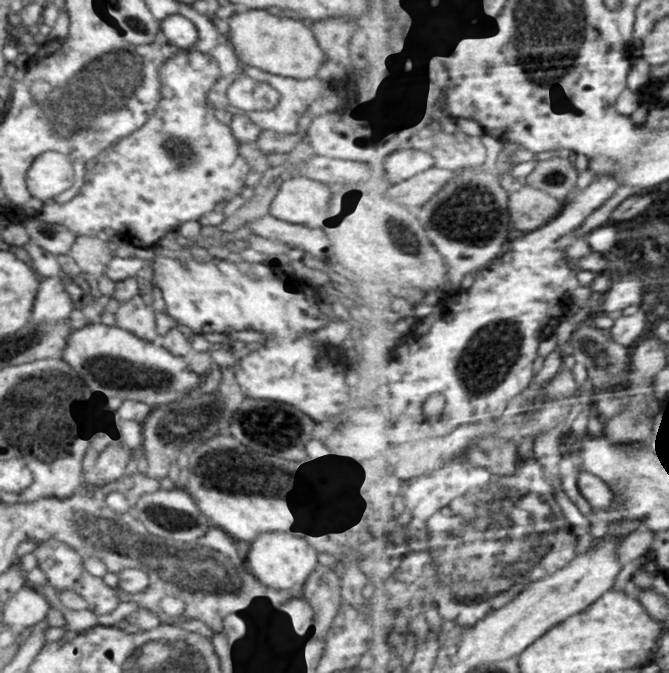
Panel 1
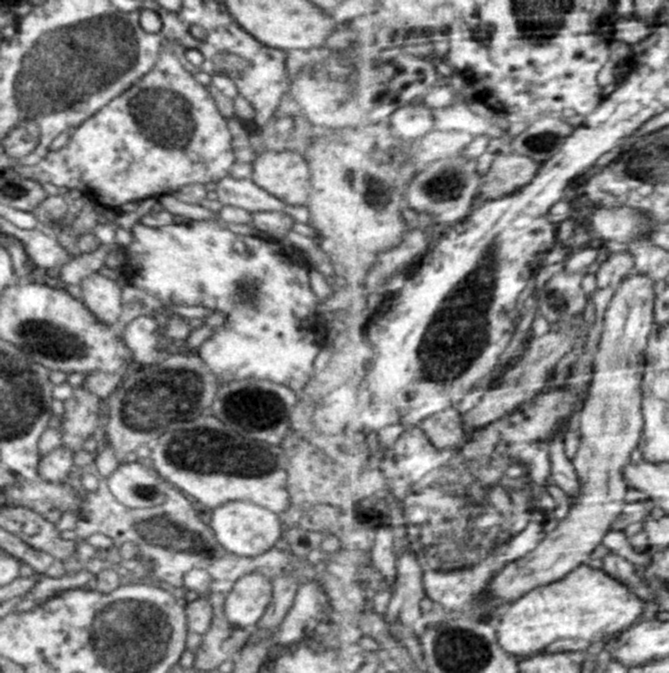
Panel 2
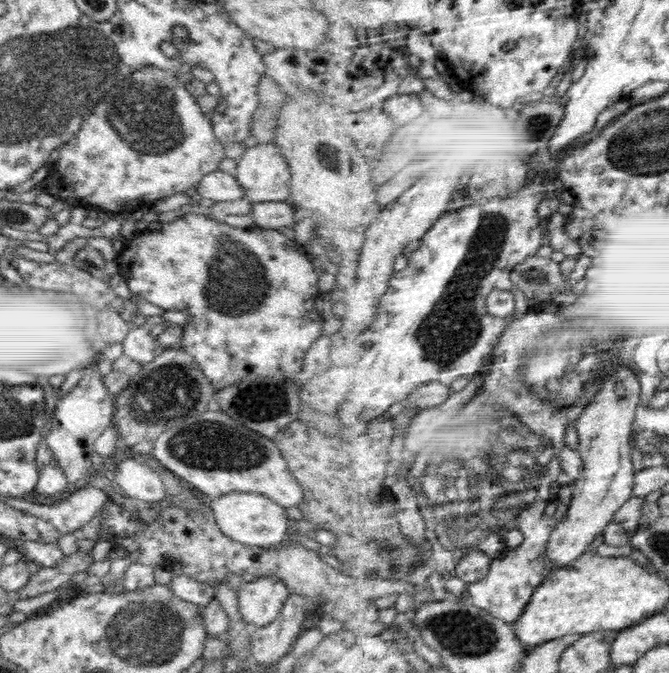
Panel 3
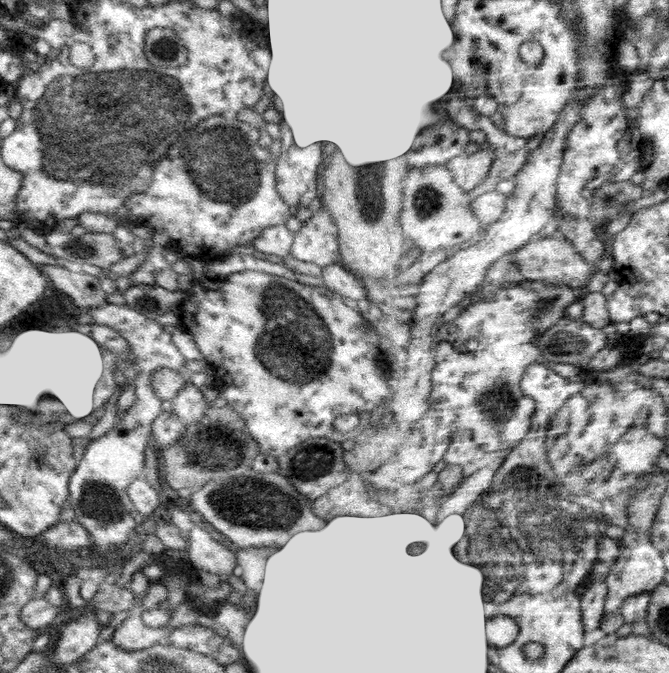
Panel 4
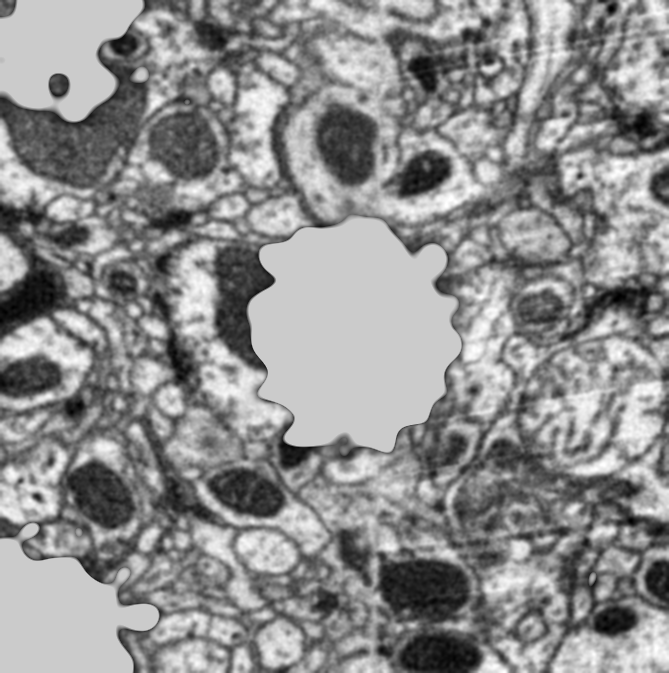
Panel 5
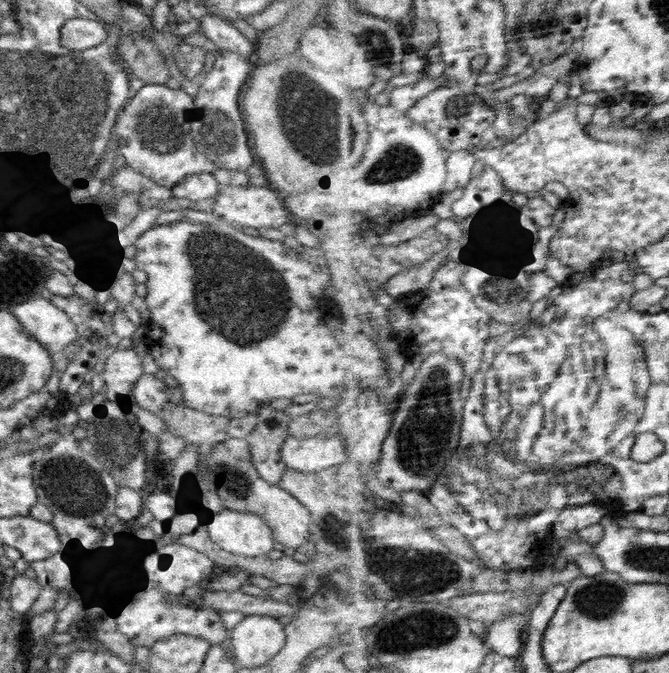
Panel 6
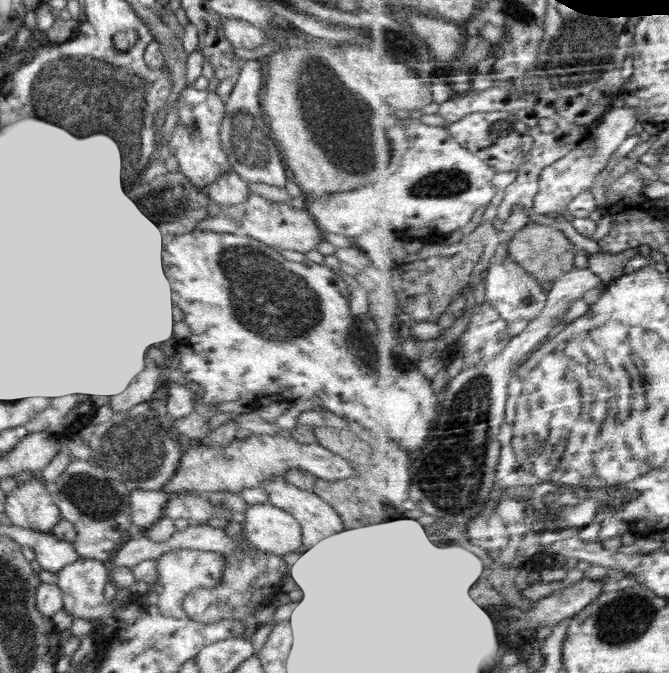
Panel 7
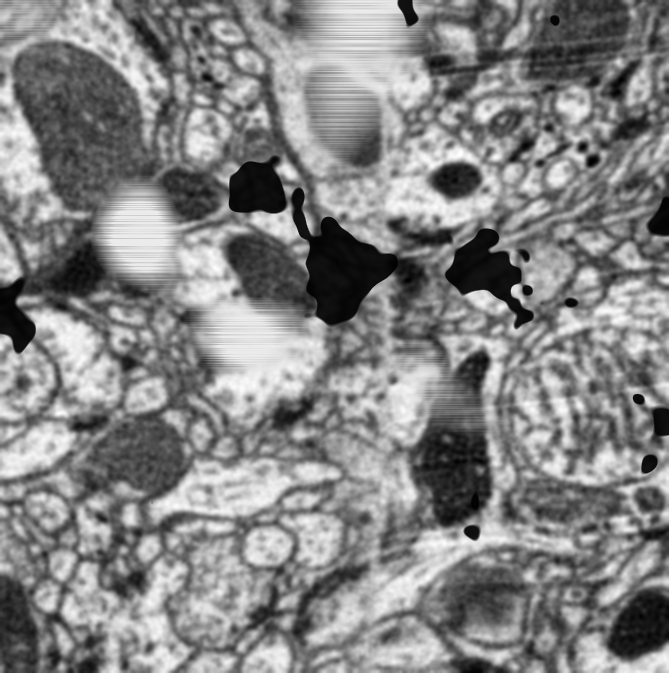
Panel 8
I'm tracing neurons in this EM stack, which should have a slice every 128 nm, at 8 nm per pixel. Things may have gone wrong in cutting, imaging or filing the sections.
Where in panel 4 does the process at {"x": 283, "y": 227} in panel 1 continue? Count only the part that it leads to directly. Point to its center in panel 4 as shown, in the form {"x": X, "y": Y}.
{"x": 275, "y": 241}

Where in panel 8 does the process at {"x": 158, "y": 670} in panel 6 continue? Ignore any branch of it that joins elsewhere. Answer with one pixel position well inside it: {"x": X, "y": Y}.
{"x": 202, "y": 672}

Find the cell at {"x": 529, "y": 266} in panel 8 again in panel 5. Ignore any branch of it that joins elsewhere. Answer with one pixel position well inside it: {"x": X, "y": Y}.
{"x": 532, "y": 235}

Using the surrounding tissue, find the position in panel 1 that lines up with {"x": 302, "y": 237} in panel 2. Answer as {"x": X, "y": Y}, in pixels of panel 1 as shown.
{"x": 315, "y": 263}

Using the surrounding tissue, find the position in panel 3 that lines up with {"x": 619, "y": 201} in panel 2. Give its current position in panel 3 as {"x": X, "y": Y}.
{"x": 613, "y": 194}

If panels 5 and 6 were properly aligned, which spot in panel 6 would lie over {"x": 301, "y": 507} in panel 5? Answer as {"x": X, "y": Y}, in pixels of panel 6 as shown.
{"x": 277, "y": 489}

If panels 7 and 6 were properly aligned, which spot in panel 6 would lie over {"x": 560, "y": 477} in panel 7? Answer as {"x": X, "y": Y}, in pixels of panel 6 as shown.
{"x": 529, "y": 457}

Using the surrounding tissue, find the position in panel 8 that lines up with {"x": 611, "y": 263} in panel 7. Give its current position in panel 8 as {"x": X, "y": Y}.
{"x": 608, "y": 269}

